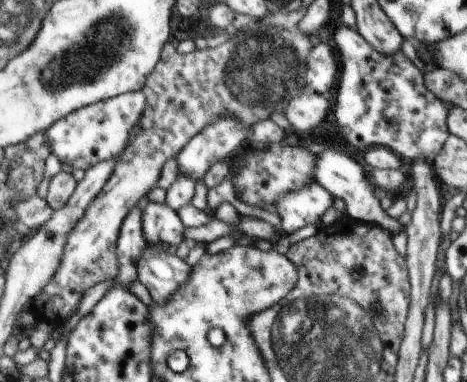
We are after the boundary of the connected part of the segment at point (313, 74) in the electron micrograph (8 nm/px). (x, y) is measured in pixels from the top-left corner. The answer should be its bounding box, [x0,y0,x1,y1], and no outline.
[305,43,338,95]

